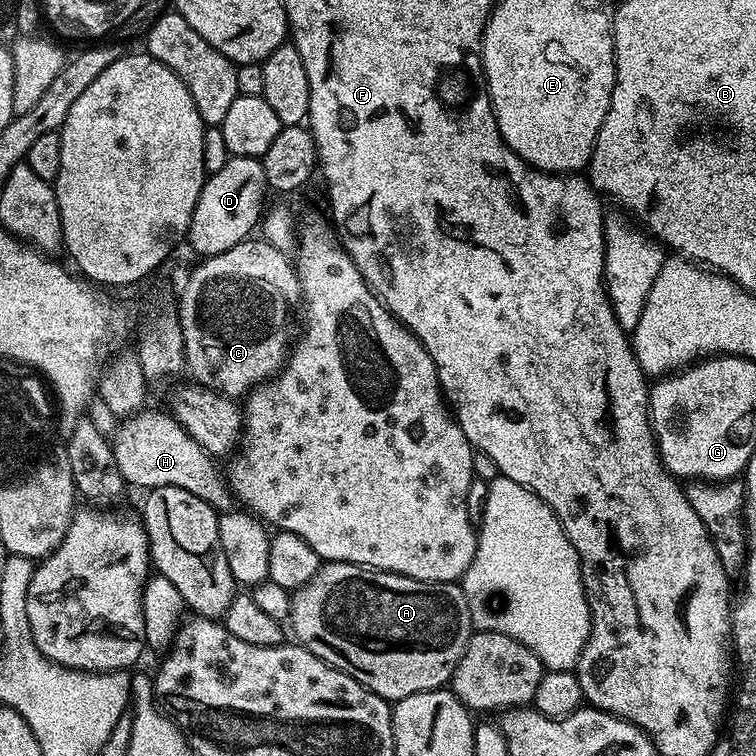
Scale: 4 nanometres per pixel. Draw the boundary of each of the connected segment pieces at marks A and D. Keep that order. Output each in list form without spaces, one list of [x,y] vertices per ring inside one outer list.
[[[321,563],[319,570],[314,574],[314,578],[310,578],[310,582],[306,582],[301,588],[295,589],[291,593],[291,597],[290,625],[292,624],[292,632],[296,635],[293,637],[299,644],[306,650],[310,650],[310,654],[322,658],[322,662],[326,662],[331,668],[337,668],[340,672],[345,672],[347,676],[354,678],[361,686],[370,689],[374,694],[378,694],[383,700],[389,702],[401,700],[410,694],[433,692],[436,688],[444,688],[451,681],[454,670],[458,666],[458,662],[468,645],[468,640],[472,637],[474,631],[468,603],[464,597],[464,590],[459,583],[431,584],[425,580],[406,578],[402,574],[380,572],[377,568],[366,568],[363,564]]]
[[[229,155],[226,166],[205,179],[202,194],[198,194],[198,202],[190,218],[186,240],[192,243],[197,257],[222,254],[230,250],[230,246],[238,246],[238,242],[249,239],[261,223],[266,208],[264,192],[267,188],[264,166],[257,157]]]

